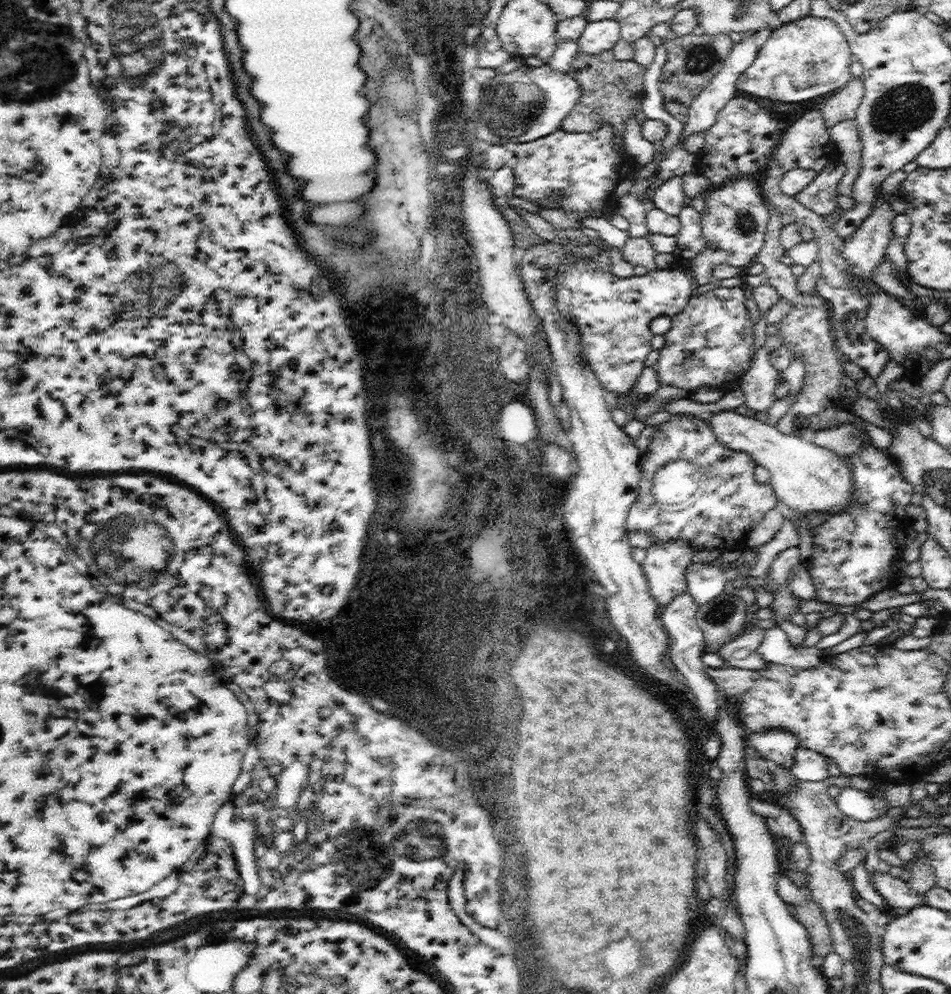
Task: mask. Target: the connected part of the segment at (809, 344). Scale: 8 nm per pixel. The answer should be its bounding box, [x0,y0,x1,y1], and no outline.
[753,210,845,416]

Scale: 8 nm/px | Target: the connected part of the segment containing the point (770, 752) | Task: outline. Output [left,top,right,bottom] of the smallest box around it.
[747,728,799,770]

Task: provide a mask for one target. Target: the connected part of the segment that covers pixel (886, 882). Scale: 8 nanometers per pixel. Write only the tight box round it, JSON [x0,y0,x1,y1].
[871,870,925,912]

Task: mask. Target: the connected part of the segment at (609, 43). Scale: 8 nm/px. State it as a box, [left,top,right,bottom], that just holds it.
[577,20,621,54]

